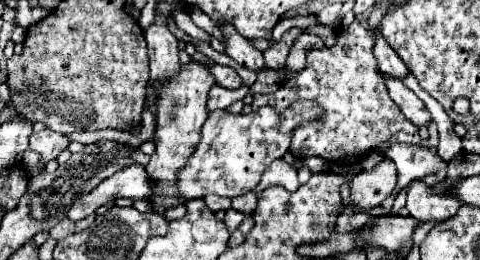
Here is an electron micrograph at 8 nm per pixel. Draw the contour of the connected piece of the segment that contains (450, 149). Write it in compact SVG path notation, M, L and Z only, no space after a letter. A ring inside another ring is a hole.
M409 73L409 75L403 79L403 83L405 83L411 91L415 91L415 95L419 95L421 101L425 103L425 107L429 109L433 121L435 121L437 127L439 127L439 147L437 147L437 153L439 153L439 157L441 157L443 161L451 161L457 153L463 151L463 147L461 147L461 137L453 131L453 121L449 119L449 115L445 113L445 109L443 109L429 93L425 93L425 91L419 87L419 81L417 81L417 77L415 77L413 73Z

